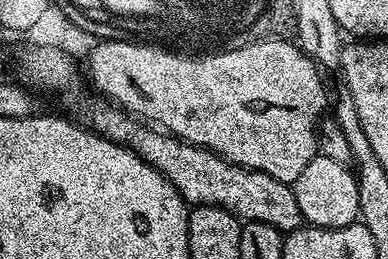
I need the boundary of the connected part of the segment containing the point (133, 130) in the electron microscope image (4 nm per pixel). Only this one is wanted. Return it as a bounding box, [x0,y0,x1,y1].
[22,45,304,231]

